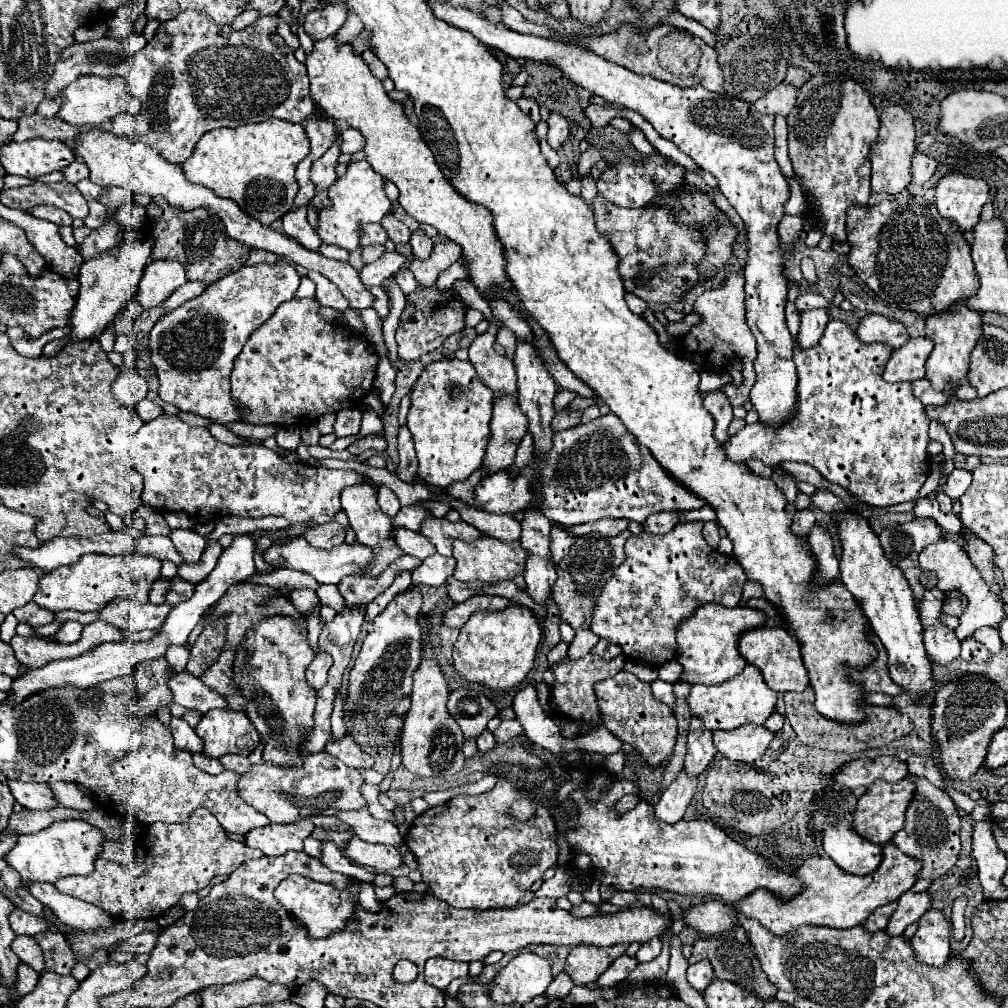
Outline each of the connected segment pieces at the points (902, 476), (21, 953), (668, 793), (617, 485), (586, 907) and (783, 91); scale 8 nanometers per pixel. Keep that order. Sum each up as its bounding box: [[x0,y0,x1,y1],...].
[[725,320,929,508],[11,936,45,974],[655,772,697,822],[475,414,705,526],[570,901,599,918],[755,84,797,116]]

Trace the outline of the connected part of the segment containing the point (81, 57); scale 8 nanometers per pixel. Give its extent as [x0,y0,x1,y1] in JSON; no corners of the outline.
[45,28,147,98]

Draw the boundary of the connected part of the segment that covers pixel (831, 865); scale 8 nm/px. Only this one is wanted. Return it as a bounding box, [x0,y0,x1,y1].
[741,844,919,934]

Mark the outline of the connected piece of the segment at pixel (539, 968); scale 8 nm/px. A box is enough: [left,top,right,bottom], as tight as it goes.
[491,950,553,1004]

